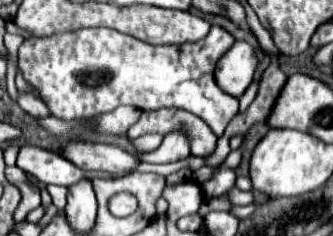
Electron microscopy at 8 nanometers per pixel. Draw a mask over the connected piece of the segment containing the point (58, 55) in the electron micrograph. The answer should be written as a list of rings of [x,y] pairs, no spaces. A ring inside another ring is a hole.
[[[213,26],[209,34],[199,42],[173,44],[173,46],[153,46],[111,28],[81,28],[75,32],[59,32],[55,36],[25,40],[19,50],[19,70],[23,78],[35,90],[41,92],[51,114],[59,116],[61,120],[91,118],[97,114],[111,112],[123,104],[135,106],[139,110],[181,108],[205,120],[205,124],[213,130],[215,136],[223,136],[223,130],[227,128],[231,118],[239,112],[239,100],[229,94],[223,94],[223,90],[215,84],[213,70],[219,56],[233,42],[235,42],[233,36],[219,26]]]

